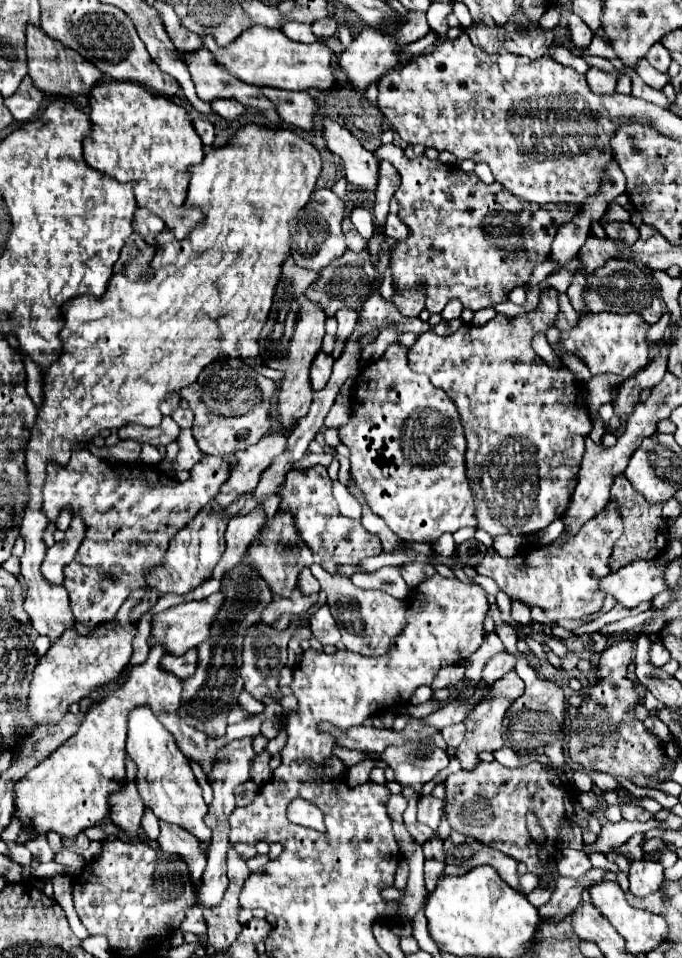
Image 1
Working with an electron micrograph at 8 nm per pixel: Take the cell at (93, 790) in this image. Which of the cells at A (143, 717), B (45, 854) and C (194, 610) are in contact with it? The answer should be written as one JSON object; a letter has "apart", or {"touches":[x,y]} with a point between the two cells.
{"A":{"touches":[127,721]},"B":{"touches":[33,838]},"C":{"touches":[161,647]}}

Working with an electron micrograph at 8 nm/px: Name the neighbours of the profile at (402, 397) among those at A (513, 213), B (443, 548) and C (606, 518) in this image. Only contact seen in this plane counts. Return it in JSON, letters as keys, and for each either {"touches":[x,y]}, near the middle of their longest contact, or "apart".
{"A":"apart","B":{"touches":[441,534]},"C":"apart"}

